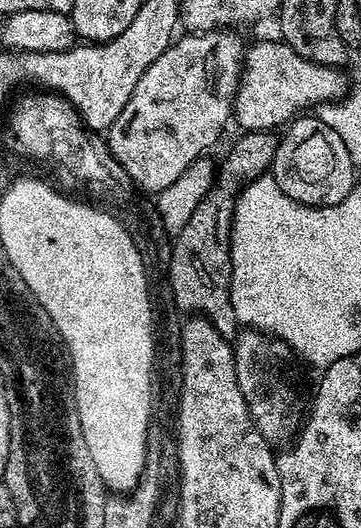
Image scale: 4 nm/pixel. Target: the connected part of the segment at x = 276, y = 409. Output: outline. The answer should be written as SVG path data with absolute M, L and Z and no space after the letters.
M245 328L238 331L235 337L233 357L239 390L243 390L243 398L259 434L263 434L263 438L273 446L292 441L303 423L303 408L301 412L293 380L289 377L289 363L295 360L293 349L284 340L271 336L268 332Z

